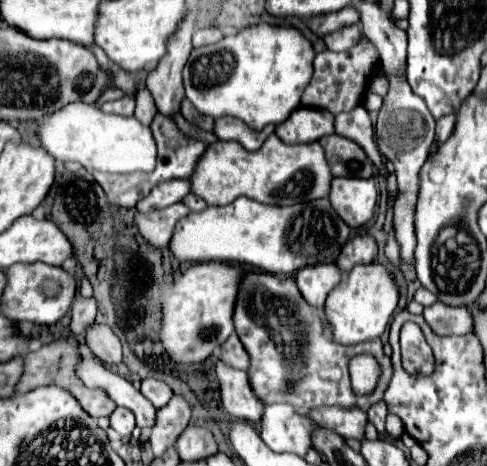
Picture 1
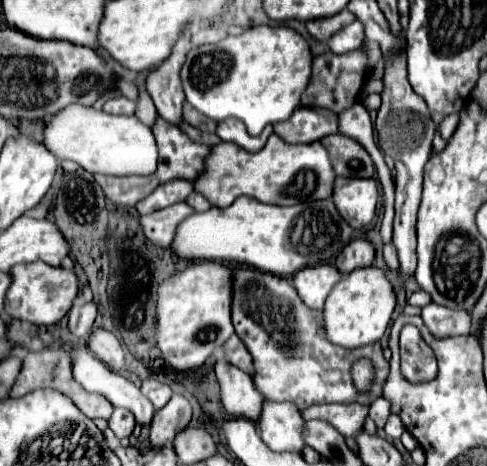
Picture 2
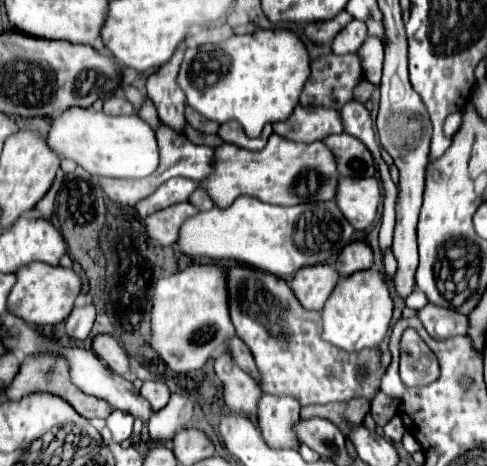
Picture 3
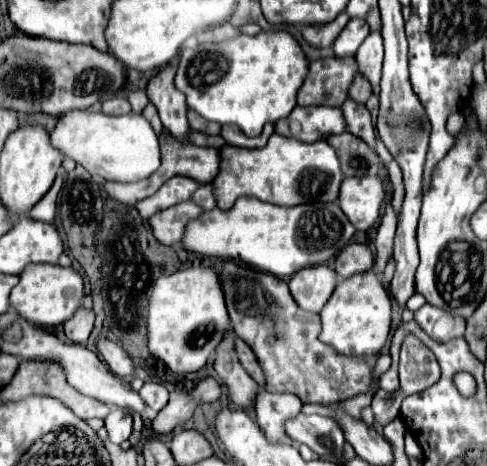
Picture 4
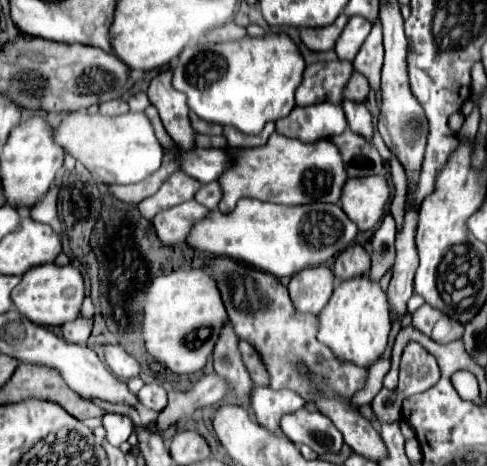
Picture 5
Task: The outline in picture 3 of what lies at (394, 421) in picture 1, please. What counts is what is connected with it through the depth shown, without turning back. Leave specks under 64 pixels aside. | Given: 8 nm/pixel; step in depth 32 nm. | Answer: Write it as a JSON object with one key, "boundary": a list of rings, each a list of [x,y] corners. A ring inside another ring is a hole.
{"boundary":[[[394,416],[394,418],[384,426],[384,436],[386,436],[392,444],[396,444],[396,446],[402,444],[404,432],[406,432],[406,428],[404,428],[404,422],[400,420],[400,416]]]}

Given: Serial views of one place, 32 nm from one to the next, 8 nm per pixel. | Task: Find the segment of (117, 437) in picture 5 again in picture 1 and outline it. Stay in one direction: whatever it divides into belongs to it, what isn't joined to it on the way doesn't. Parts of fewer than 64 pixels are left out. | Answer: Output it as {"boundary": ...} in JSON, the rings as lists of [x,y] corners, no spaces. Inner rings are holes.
{"boundary":[[[116,408],[114,412],[112,412],[112,418],[110,418],[110,424],[112,424],[112,428],[122,436],[122,438],[128,438],[130,434],[132,434],[132,430],[134,430],[134,416],[132,416],[132,412],[128,410],[128,408]]]}

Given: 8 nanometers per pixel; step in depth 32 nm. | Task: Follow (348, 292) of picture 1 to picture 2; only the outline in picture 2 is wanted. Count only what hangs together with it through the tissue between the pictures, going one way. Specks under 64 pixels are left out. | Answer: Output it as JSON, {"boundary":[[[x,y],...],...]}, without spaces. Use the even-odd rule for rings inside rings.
{"boundary":[[[376,266],[358,268],[352,274],[342,276],[342,280],[334,286],[324,304],[326,338],[342,348],[360,348],[376,344],[390,326],[394,306],[396,306],[396,296],[384,270]]]}

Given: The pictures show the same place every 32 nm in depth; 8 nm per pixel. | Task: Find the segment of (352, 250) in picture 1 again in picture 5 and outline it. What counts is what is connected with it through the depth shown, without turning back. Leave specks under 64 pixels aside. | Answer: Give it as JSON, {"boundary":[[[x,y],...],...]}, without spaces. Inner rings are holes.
{"boundary":[[[350,246],[336,258],[332,272],[338,282],[344,282],[356,276],[364,276],[368,268],[370,268],[368,252],[362,246]]]}

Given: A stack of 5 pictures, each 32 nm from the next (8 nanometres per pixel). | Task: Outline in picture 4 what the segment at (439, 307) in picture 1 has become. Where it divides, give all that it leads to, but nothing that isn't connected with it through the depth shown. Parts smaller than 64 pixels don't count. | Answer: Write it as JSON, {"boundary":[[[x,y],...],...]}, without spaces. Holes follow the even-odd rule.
{"boundary":[[[424,304],[420,310],[416,310],[414,320],[430,338],[438,342],[460,338],[464,336],[464,328],[466,328],[466,322],[462,318],[456,318],[440,308],[434,308],[432,304]]]}

